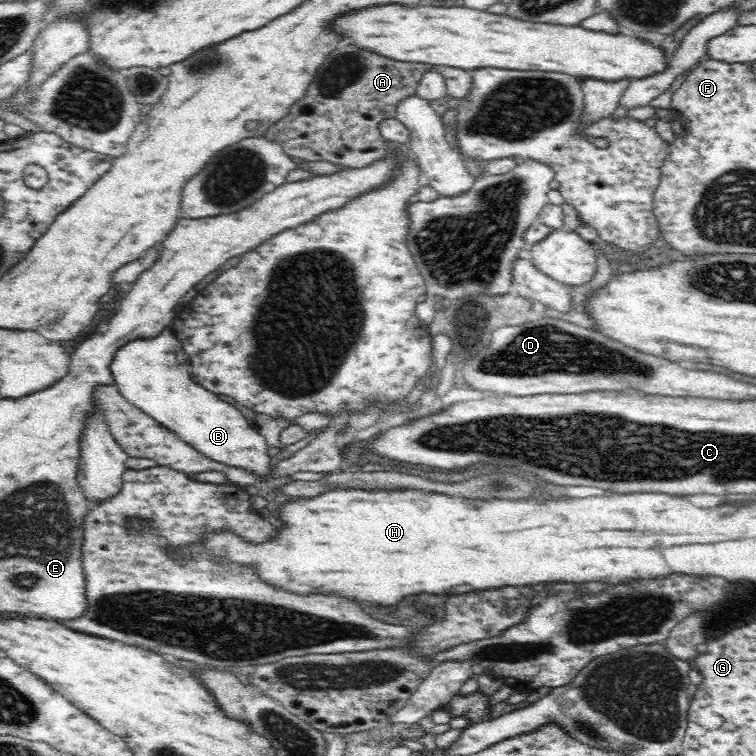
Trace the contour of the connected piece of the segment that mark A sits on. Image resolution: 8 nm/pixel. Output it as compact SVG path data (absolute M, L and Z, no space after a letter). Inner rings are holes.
M338 40L320 60L304 96L264 136L280 143L282 151L293 159L364 164L391 144L378 133L376 122L392 117L392 104L415 92L416 80L424 68L424 63L392 60Z

